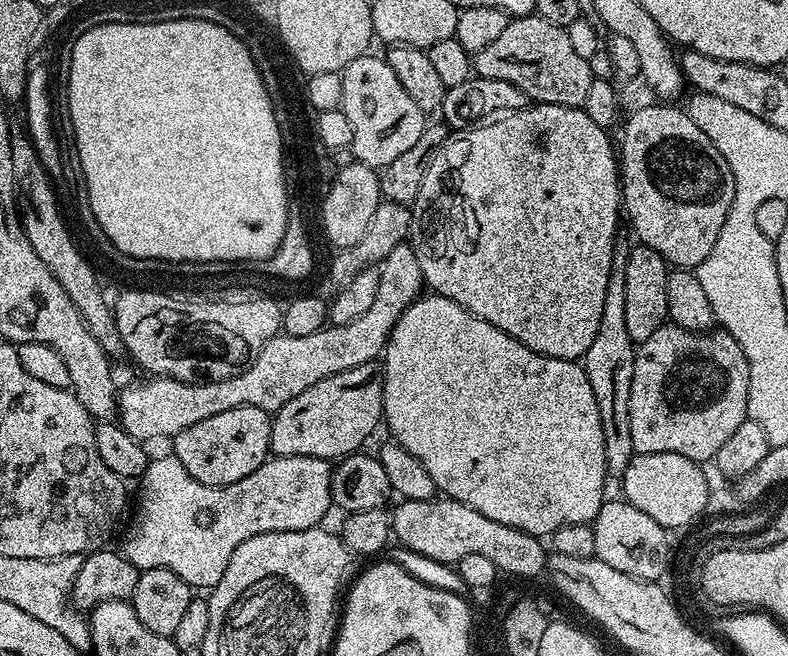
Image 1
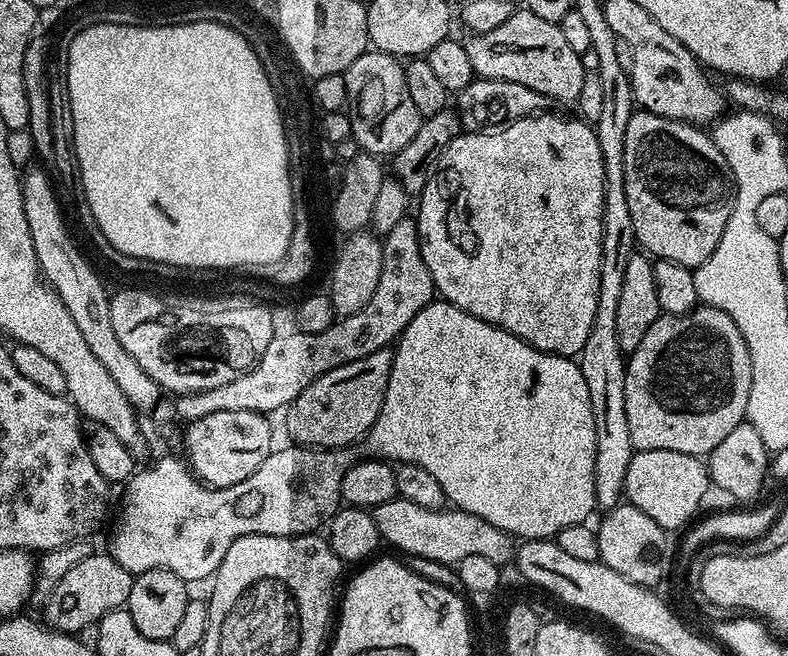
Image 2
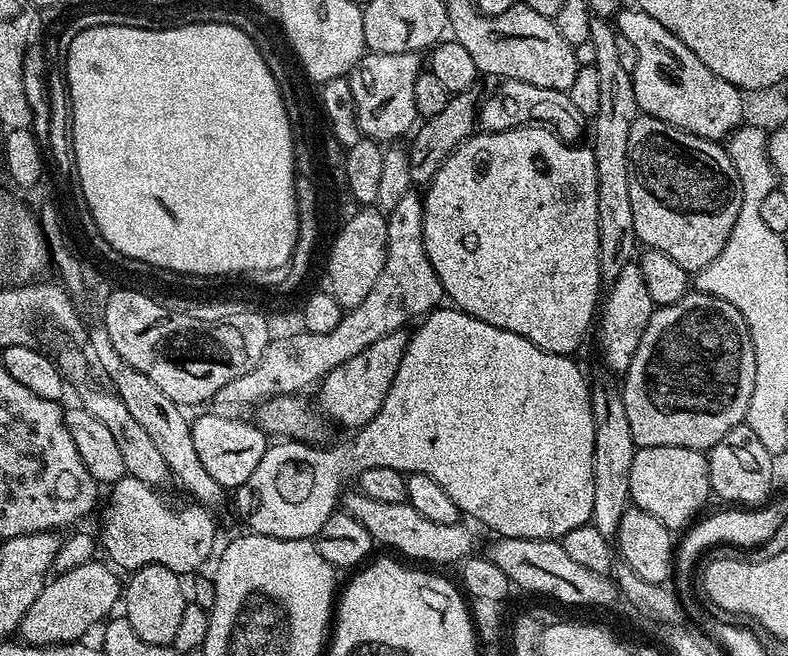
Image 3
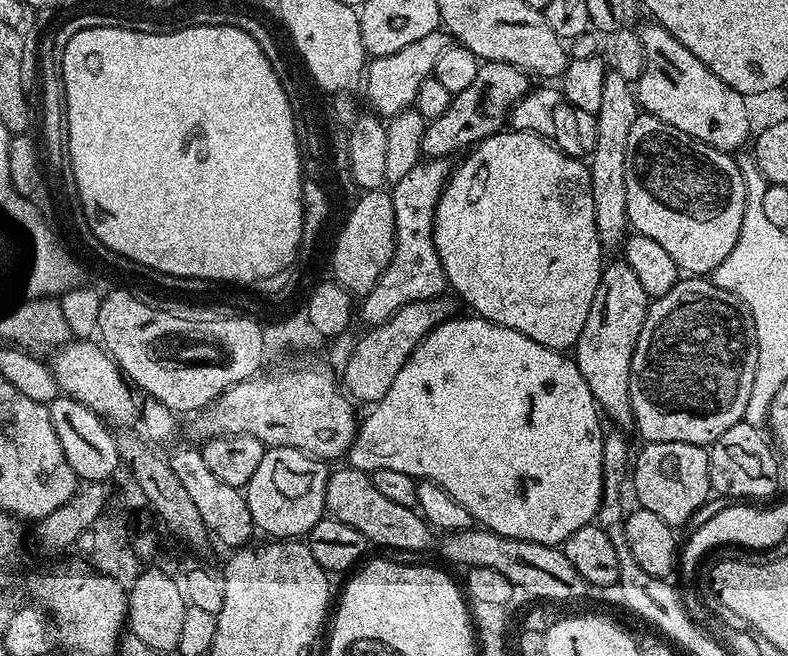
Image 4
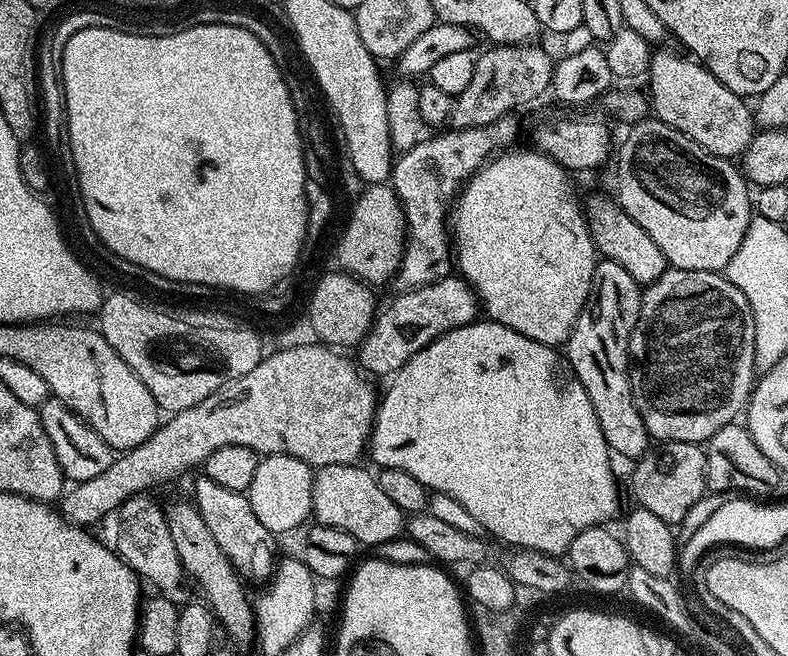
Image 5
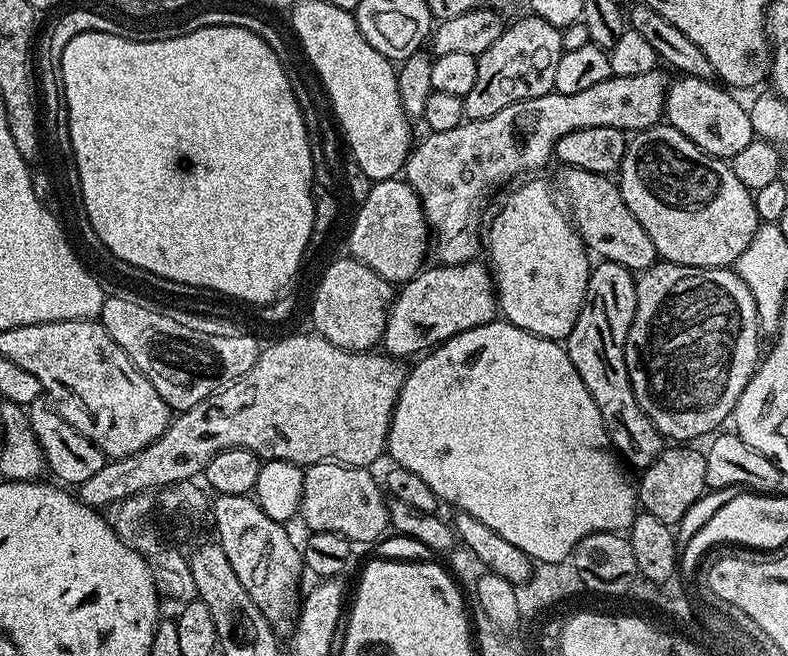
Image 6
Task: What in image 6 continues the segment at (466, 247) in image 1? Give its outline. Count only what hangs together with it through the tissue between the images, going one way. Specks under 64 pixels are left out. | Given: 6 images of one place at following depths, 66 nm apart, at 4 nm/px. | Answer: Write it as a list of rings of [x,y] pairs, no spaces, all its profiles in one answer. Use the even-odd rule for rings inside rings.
[[[528,178],[523,181],[524,184],[500,209],[496,212],[496,217],[492,220],[492,225],[487,225],[486,228],[486,263],[492,274],[492,283],[496,290],[496,302],[498,305],[498,312],[503,319],[508,323],[518,326],[522,330],[526,330],[530,334],[535,336],[541,336],[547,340],[555,340],[557,342],[567,341],[568,336],[574,330],[574,326],[578,322],[578,314],[582,310],[584,305],[584,299],[586,298],[586,286],[588,285],[588,273],[590,271],[590,253],[584,246],[584,239],[576,232],[576,227],[573,226],[571,219],[566,215],[563,207],[559,208],[556,205],[557,197],[554,195],[554,188],[547,184],[544,180],[536,180],[540,178]]]

